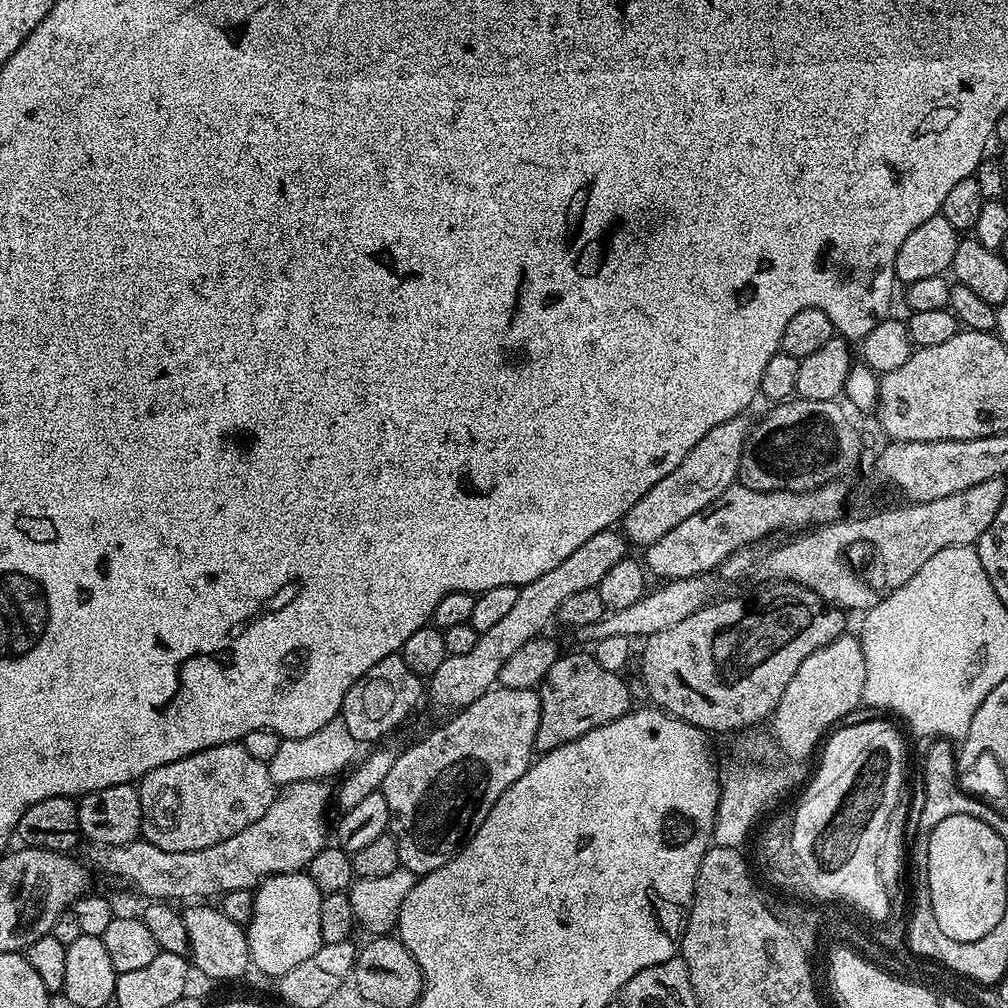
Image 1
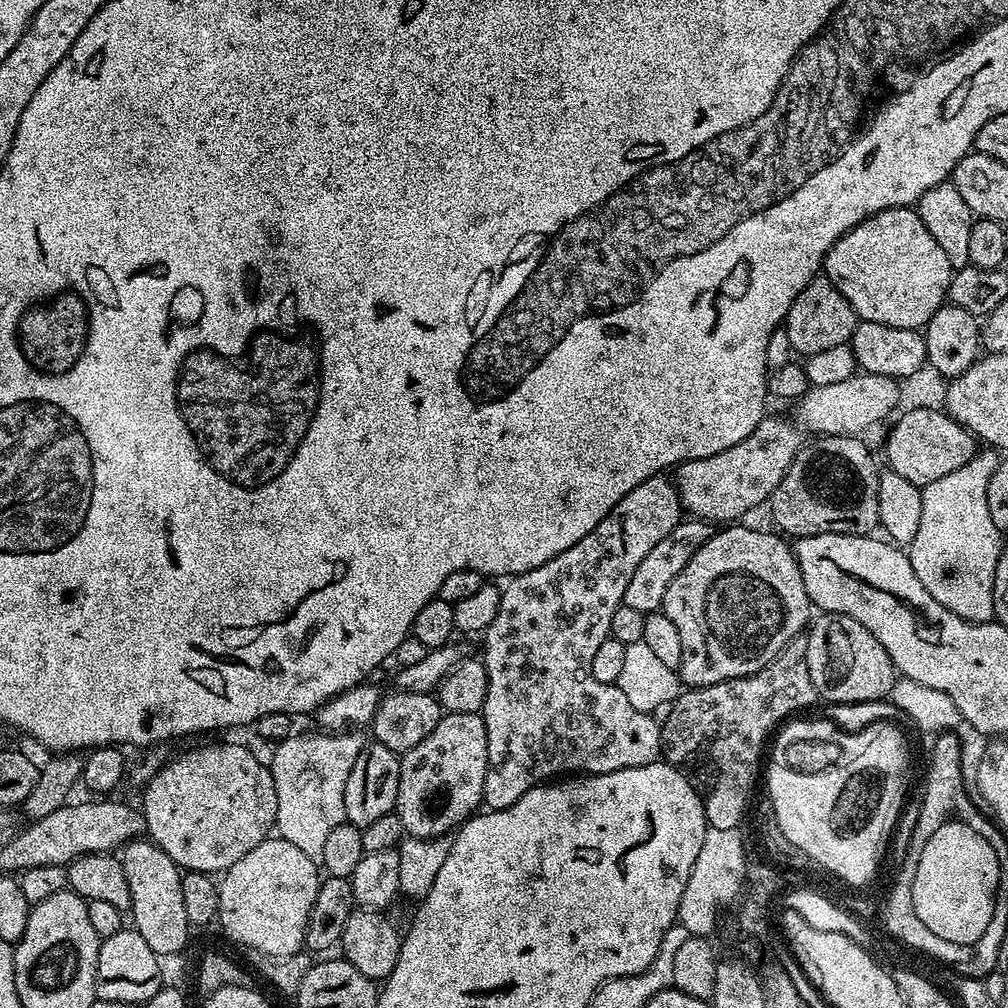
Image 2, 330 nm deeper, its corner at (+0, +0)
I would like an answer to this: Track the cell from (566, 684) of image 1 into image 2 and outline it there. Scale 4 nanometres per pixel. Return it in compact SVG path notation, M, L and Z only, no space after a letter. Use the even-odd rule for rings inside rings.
M661 474L646 478L646 482L634 486L634 490L630 490L630 494L626 494L626 498L622 498L622 502L618 502L618 506L614 506L614 510L610 510L610 514L606 514L606 518L602 518L602 522L598 522L598 526L594 526L594 530L590 530L590 534L586 534L586 538L574 542L574 546L570 546L570 550L562 550L562 554L550 558L550 562L529 572L524 572L521 576L513 576L505 583L508 585L503 585L498 602L498 614L494 614L494 622L490 622L488 629L482 633L482 640L484 640L482 659L486 666L486 678L488 679L486 702L482 709L482 715L486 722L486 754L488 755L488 769L486 770L482 801L485 809L514 806L514 802L518 802L518 798L522 798L522 794L526 794L537 784L563 777L565 774L597 776L614 770L626 770L654 764L661 759L660 730L662 725L651 717L650 712L636 710L618 684L598 682L598 678L594 678L592 673L592 663L594 662L594 650L598 650L598 646L602 646L602 642L609 640L612 635L610 621L614 619L614 610L618 610L618 606L624 603L626 586L630 586L630 578L634 578L634 570L638 570L638 562L642 562L642 558L646 558L646 554L650 554L650 550L654 550L654 546L658 546L658 542L662 542L662 538L666 538L666 534L670 534L670 530L674 526L678 526L682 519L680 495L675 483L669 477L667 480L666 477L667 475Z

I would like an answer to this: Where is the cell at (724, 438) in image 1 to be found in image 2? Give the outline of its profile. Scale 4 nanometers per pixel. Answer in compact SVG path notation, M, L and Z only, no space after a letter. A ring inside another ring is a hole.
M867 374L851 376L846 378L846 382L837 382L835 386L809 387L806 395L795 405L796 416L794 415L794 420L805 433L816 432L812 434L819 434L820 436L854 436L864 434L867 428L874 427L879 420L886 419L888 415L891 417L897 411L899 390L900 385L897 381L885 376L869 376Z

